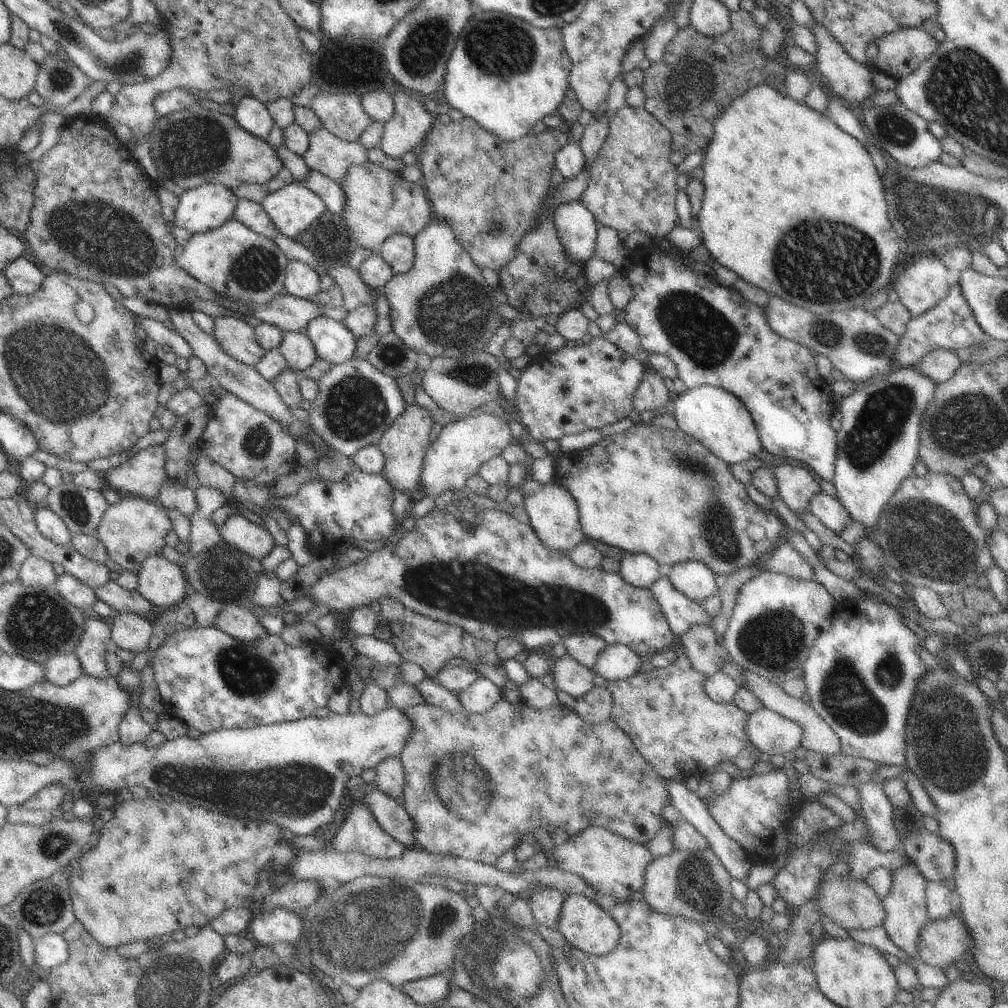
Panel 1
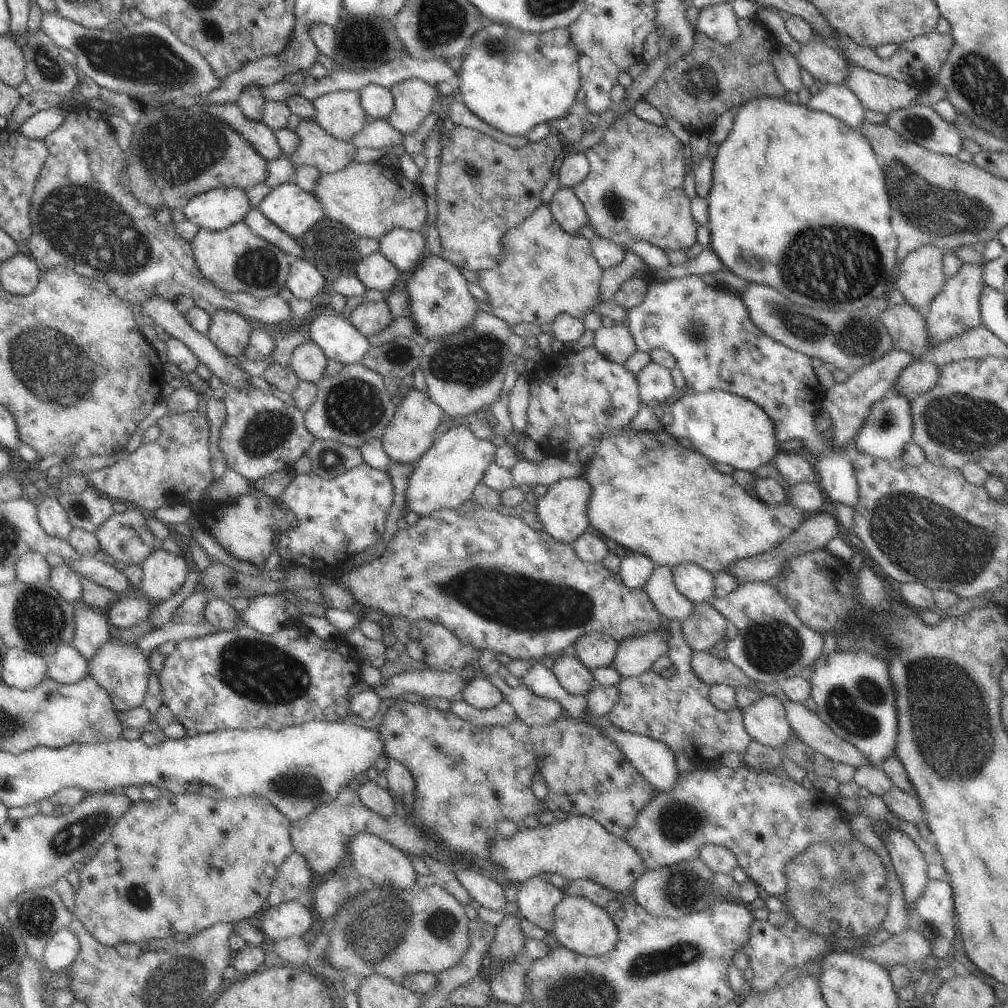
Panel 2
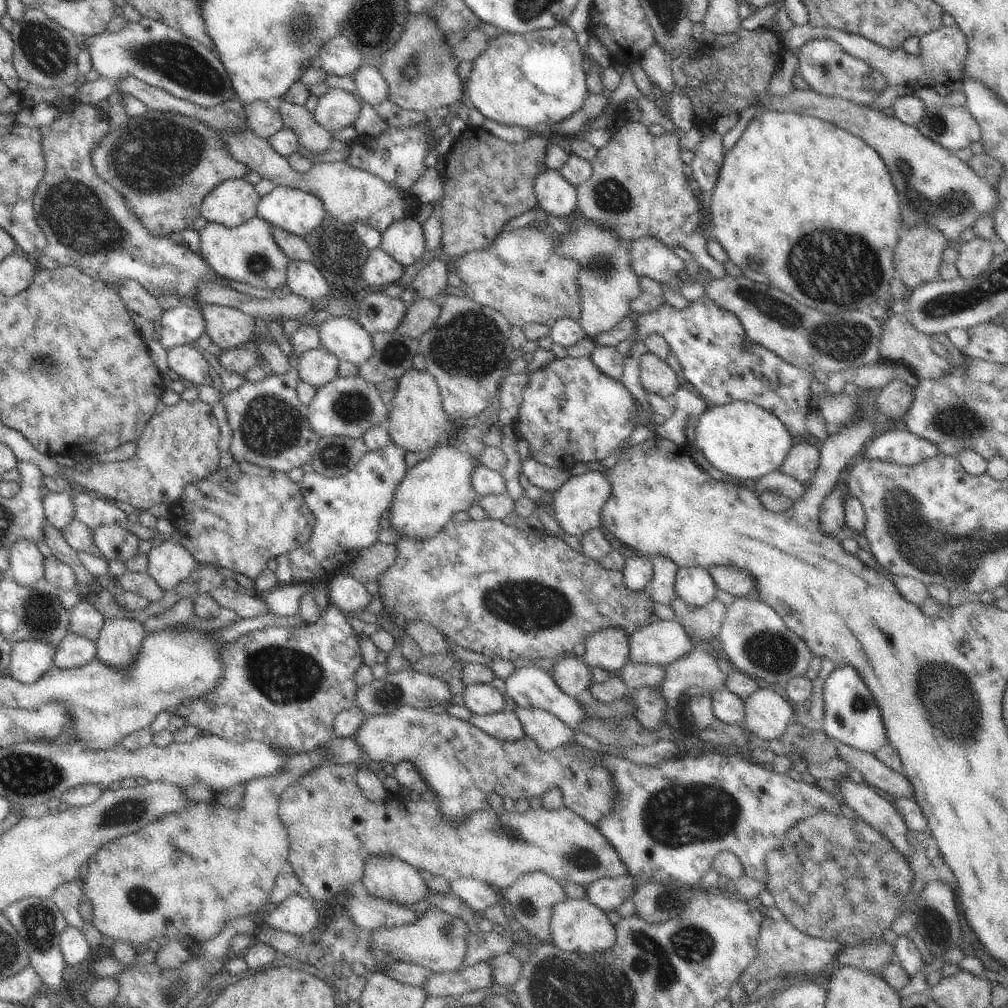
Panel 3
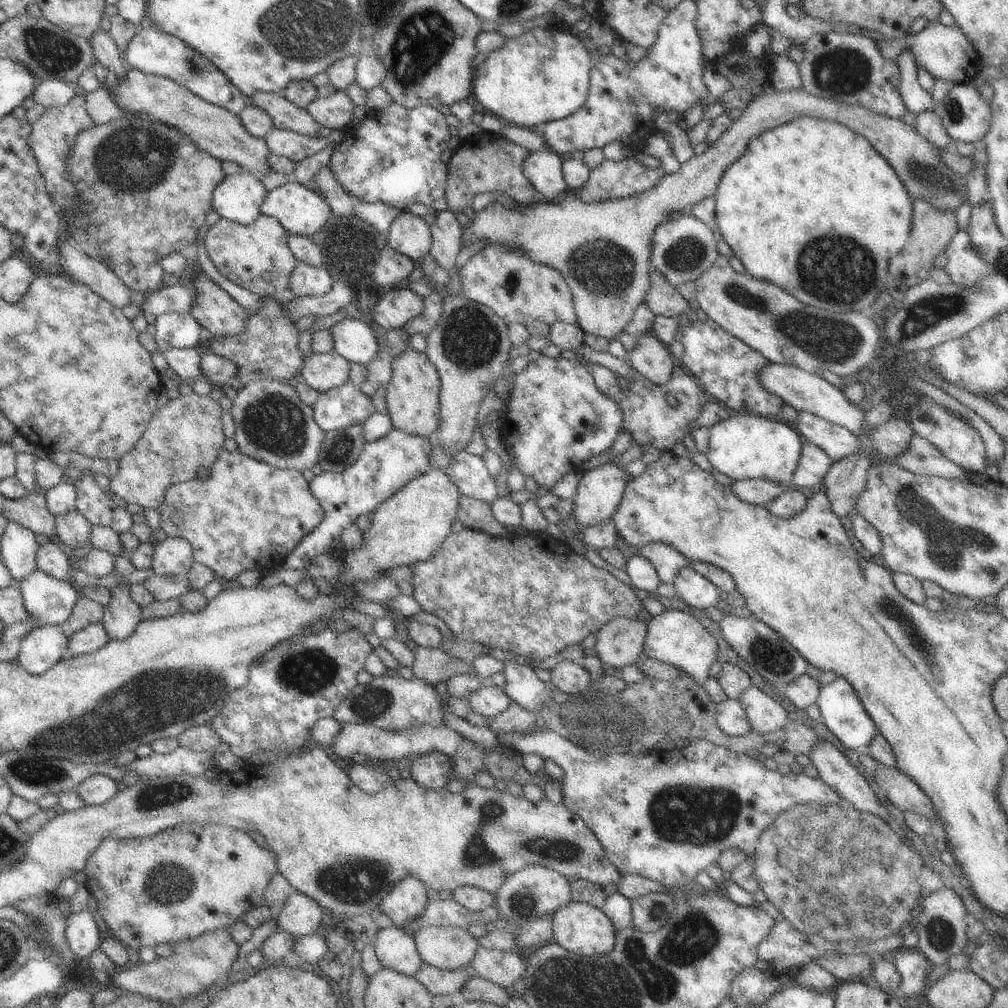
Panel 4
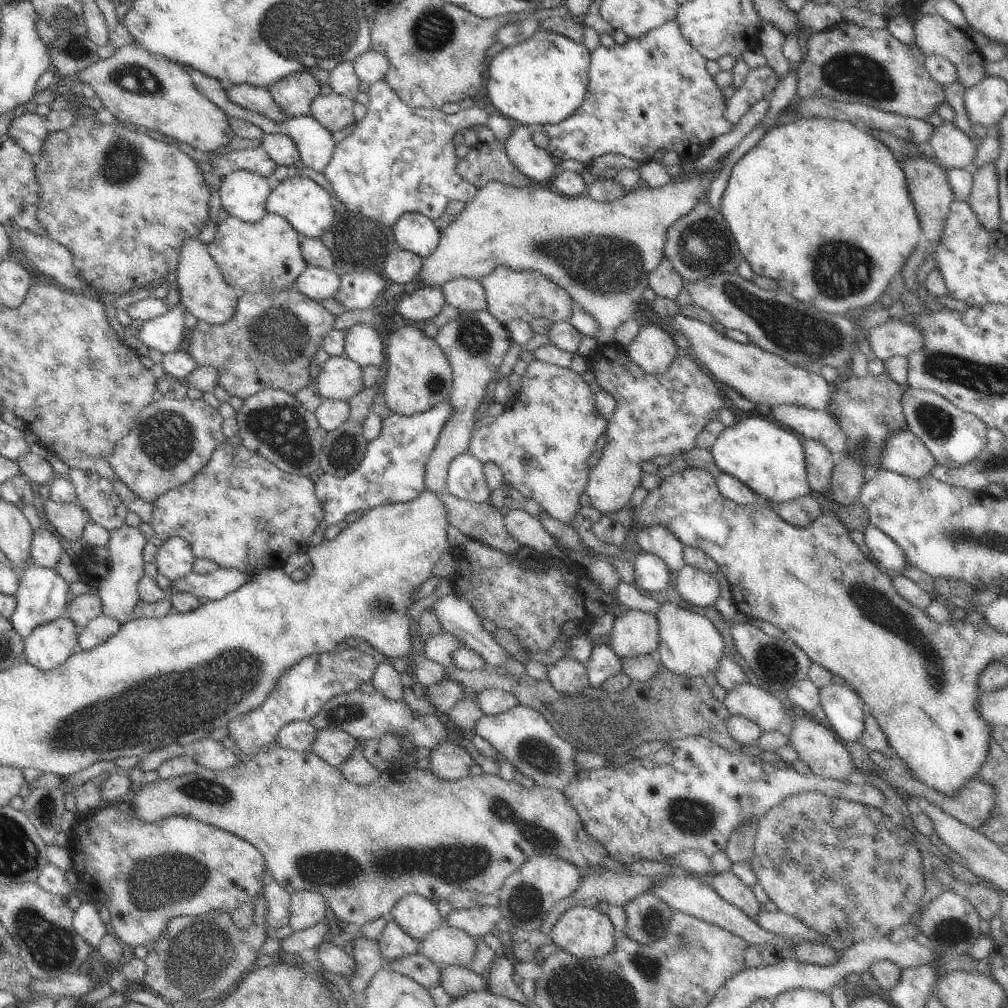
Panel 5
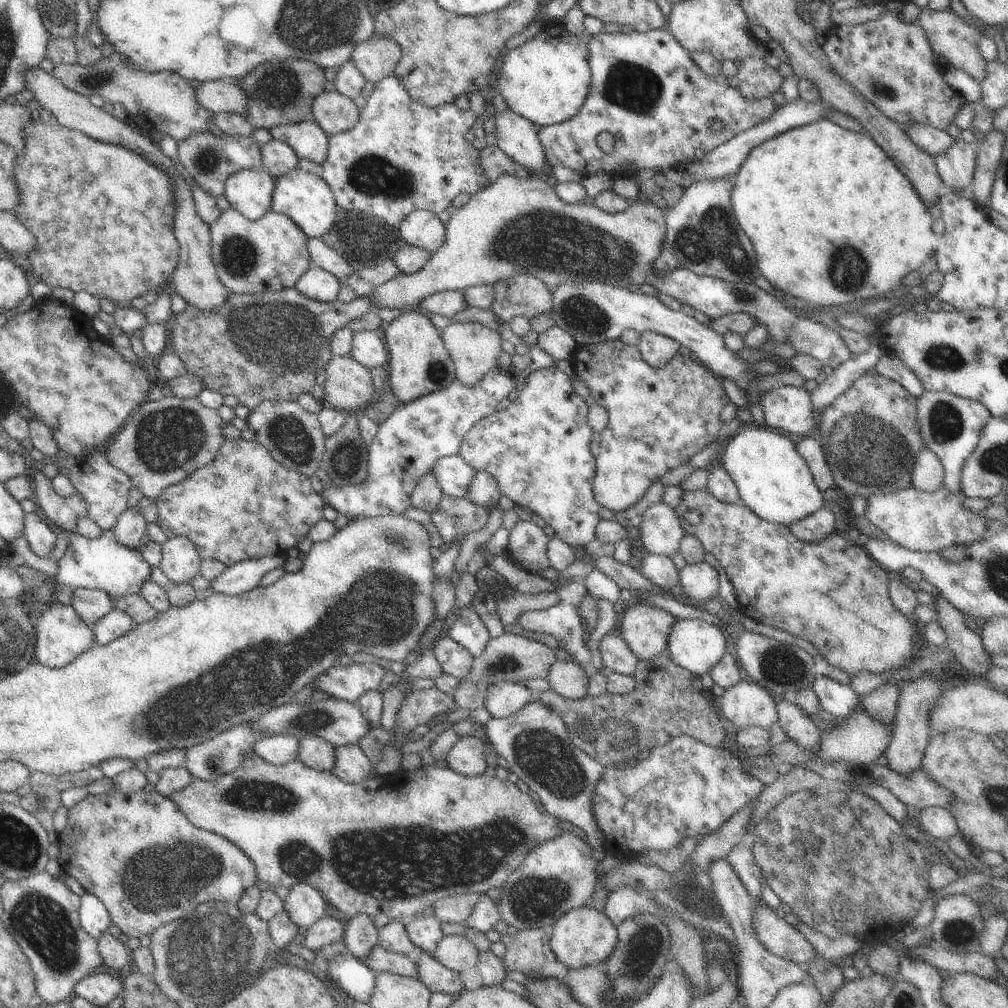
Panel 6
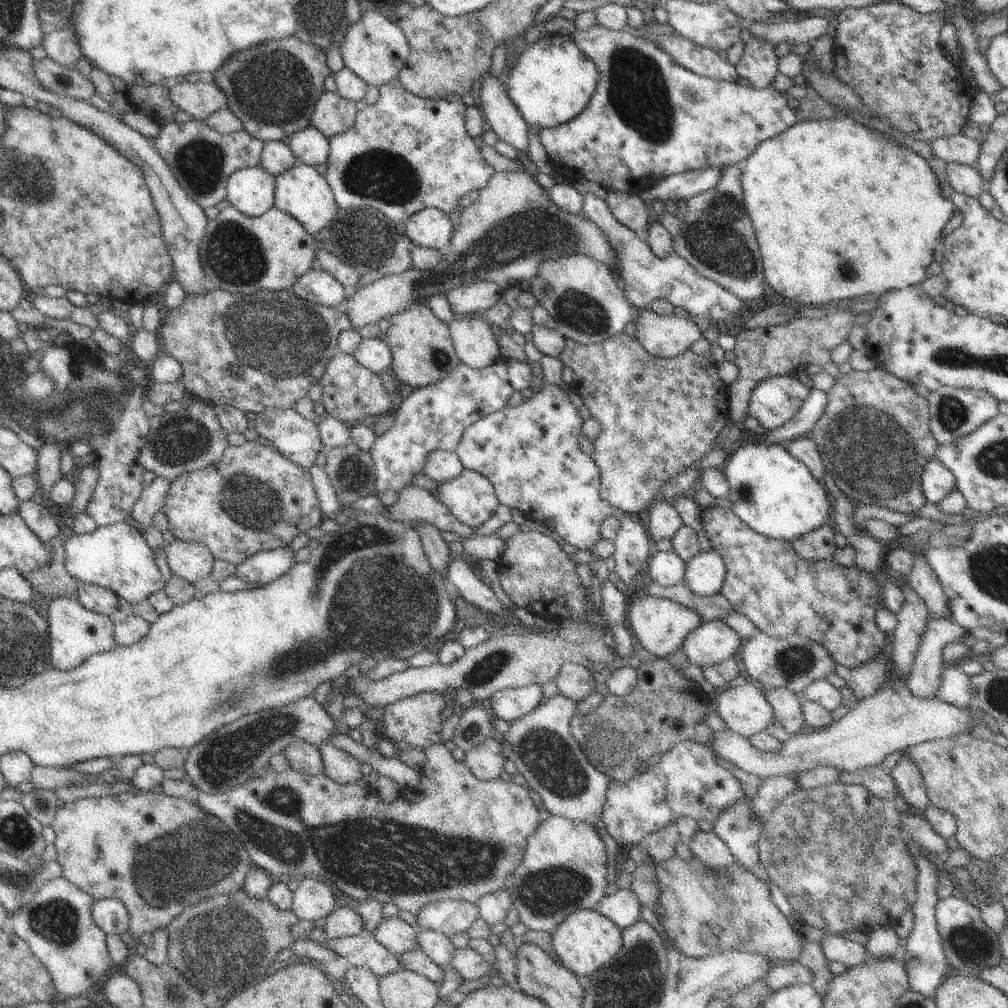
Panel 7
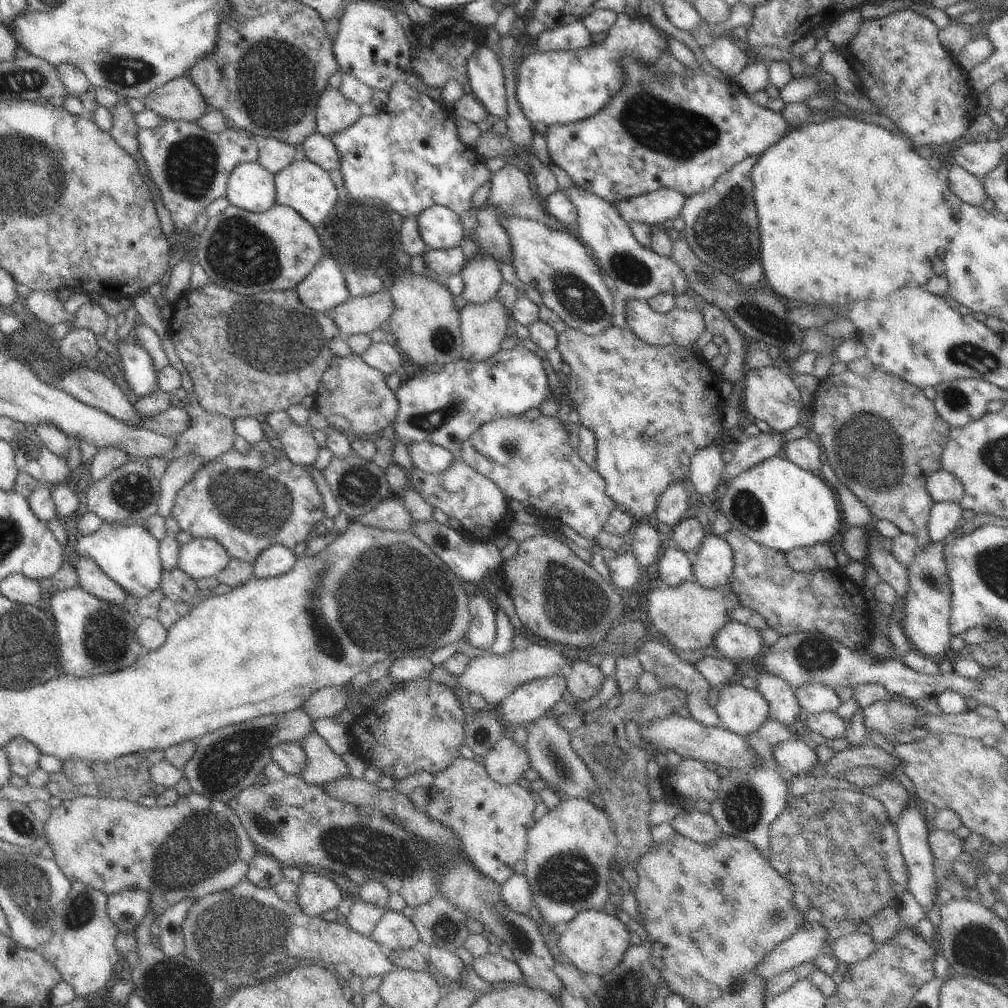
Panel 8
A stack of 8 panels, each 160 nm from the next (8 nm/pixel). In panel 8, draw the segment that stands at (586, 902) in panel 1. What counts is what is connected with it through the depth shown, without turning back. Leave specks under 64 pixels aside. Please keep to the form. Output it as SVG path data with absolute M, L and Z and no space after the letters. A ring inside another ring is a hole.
M594 909L580 911L564 929L558 941L558 948L569 962L583 972L598 974L603 977L618 967L628 947L630 933L627 927L615 915L604 910Z

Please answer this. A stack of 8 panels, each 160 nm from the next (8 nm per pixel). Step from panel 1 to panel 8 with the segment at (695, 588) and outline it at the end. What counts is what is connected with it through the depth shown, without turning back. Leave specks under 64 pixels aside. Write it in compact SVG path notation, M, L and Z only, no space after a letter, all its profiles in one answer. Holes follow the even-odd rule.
M708 534L693 558L693 576L700 586L712 590L733 581L734 553L724 537Z

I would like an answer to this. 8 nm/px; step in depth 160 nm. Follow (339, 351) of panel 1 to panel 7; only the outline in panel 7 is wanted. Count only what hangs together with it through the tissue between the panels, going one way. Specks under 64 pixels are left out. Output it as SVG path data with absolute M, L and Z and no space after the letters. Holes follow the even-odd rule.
M383 337L362 339L353 355L362 366L379 375L393 365L393 354L390 345L385 342Z

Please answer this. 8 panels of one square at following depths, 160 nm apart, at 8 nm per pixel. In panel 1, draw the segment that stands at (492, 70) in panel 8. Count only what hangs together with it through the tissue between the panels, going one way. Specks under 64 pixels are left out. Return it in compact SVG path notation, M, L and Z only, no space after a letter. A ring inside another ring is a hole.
M580 200L558 207L555 210L555 225L563 249L571 261L581 263L592 258L600 224Z

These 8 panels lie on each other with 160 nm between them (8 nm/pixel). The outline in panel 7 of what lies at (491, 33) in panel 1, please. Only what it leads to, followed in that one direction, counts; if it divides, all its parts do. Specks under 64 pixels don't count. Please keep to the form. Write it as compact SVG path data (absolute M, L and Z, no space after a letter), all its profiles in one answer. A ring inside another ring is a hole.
M568 35L544 36L530 46L520 47L518 59L505 88L530 128L552 128L576 118L586 108L600 78L599 68Z

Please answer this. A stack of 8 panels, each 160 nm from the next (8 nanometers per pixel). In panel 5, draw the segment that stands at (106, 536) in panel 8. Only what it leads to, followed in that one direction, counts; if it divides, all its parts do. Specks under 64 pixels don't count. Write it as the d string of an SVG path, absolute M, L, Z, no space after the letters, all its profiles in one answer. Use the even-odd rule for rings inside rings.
M109 545L103 547L85 549L82 554L75 557L74 566L82 581L94 586L96 590L99 584L111 571L111 554ZM32 565L24 574L19 575L19 587L15 594L17 603L11 616L14 628L26 638L37 626L50 622L56 617L65 616L71 595L69 583L53 568Z

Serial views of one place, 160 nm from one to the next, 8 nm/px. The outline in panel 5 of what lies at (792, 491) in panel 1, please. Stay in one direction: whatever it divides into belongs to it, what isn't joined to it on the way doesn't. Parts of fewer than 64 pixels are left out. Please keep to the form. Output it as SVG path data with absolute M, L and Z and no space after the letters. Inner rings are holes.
M808 439L804 442L803 450L808 486L813 491L827 493L832 479L832 470L835 466L830 450L822 446L820 442Z

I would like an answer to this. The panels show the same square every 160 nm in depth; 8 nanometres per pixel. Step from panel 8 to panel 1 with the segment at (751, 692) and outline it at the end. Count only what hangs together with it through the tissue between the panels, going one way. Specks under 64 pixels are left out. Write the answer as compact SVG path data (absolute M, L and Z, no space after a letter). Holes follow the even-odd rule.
M763 706L748 715L745 731L749 741L767 758L794 752L801 745L804 729L797 722Z

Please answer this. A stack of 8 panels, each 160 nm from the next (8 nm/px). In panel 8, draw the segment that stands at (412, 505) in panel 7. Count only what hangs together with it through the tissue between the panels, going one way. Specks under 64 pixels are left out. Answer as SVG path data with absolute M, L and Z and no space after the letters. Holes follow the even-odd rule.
M388 497L380 503L380 506L367 515L357 517L355 521L365 527L405 531L411 528L412 520L411 513L406 510L401 498Z

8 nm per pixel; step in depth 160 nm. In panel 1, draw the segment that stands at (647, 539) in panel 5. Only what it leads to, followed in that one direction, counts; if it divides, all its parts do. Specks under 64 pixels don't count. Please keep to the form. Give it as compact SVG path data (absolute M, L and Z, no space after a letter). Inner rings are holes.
M665 569L649 586L649 589L661 606L667 623L675 635L683 635L695 624L704 623L712 627L712 617L702 607L702 604L676 590Z

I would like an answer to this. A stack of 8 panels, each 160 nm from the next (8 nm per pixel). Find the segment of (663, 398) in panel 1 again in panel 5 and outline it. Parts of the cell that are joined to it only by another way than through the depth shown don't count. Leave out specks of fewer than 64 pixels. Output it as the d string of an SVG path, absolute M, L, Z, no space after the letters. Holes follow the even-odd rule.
M645 324L626 347L629 357L646 374L664 374L682 351L670 333L658 325Z

